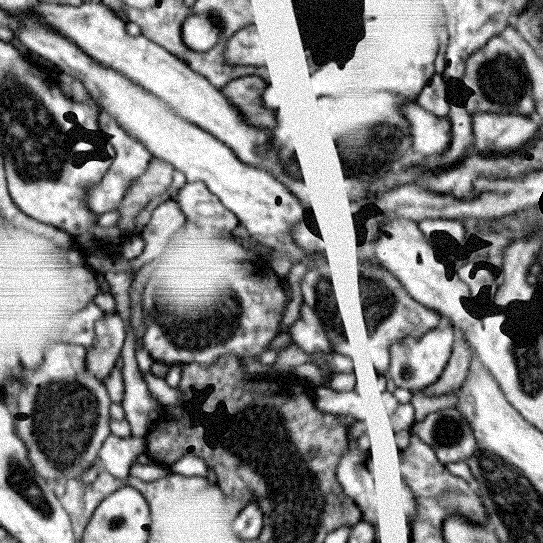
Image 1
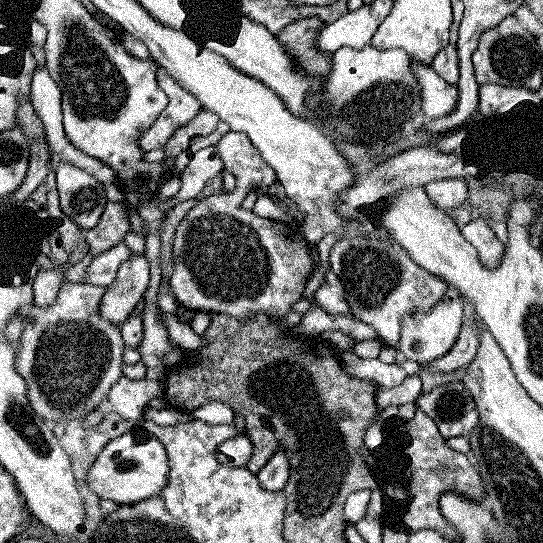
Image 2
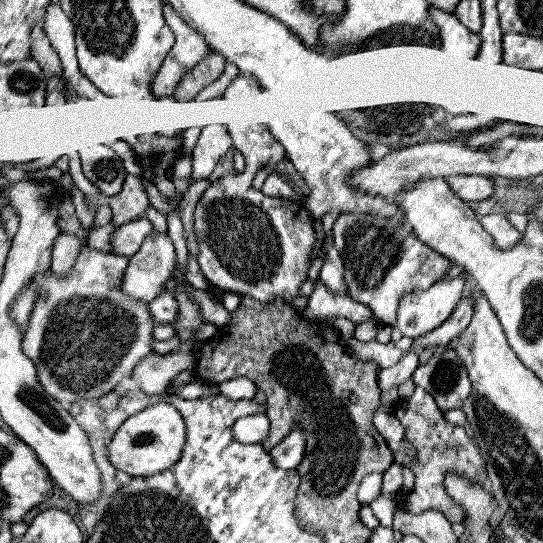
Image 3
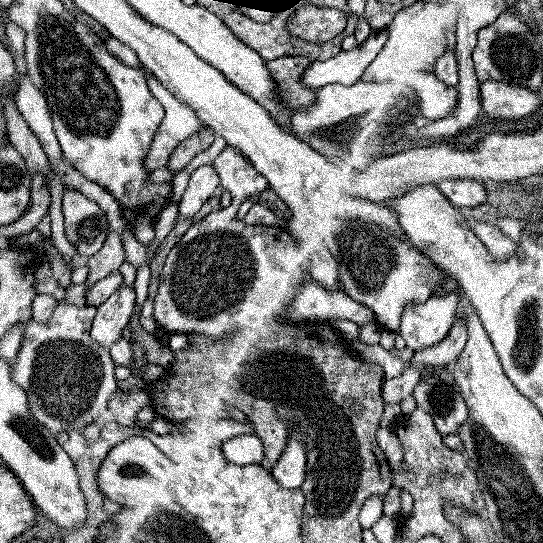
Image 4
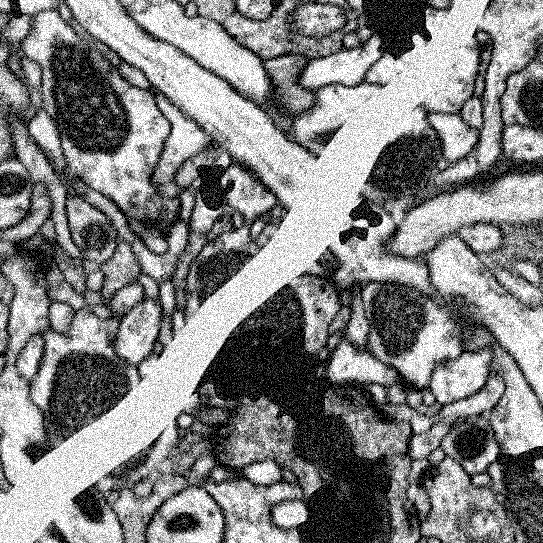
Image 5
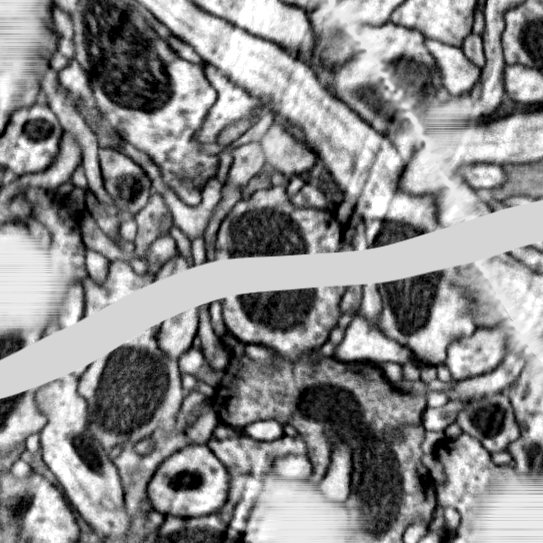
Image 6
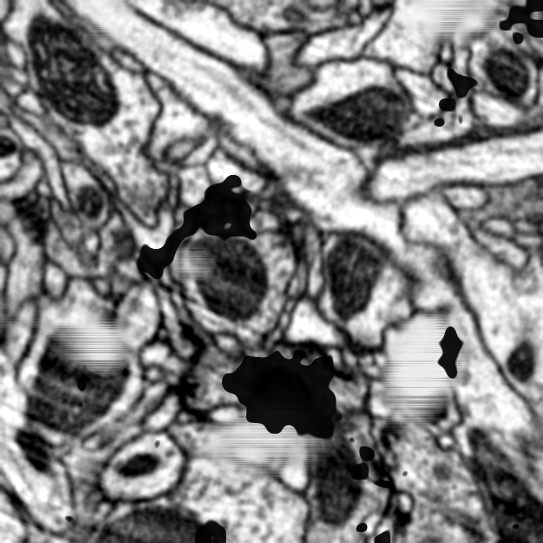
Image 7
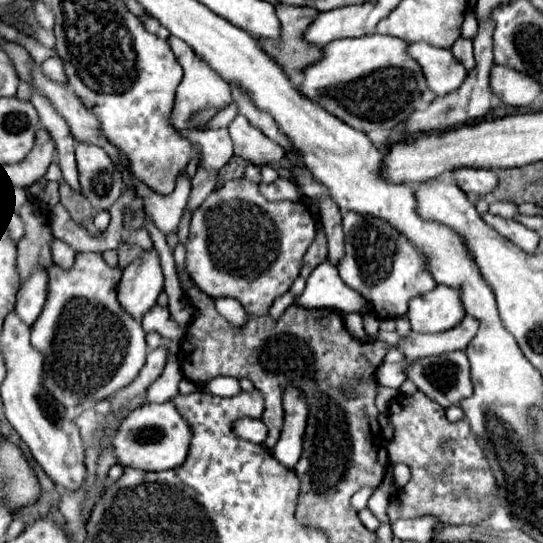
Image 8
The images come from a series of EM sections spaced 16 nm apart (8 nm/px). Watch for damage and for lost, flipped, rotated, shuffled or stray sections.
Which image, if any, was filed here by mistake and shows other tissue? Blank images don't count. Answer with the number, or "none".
none

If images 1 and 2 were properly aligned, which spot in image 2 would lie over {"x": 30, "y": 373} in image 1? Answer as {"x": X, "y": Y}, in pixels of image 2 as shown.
{"x": 40, "y": 312}

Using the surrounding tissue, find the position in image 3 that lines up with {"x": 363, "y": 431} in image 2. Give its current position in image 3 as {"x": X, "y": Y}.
{"x": 370, "y": 413}

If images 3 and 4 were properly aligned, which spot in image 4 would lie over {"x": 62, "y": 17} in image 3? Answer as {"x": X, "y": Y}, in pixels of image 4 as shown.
{"x": 33, "y": 91}

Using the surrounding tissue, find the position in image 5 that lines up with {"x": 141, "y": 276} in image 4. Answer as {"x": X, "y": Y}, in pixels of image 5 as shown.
{"x": 164, "y": 288}

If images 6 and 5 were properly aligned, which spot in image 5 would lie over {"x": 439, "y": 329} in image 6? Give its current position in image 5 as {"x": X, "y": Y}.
{"x": 425, "y": 352}

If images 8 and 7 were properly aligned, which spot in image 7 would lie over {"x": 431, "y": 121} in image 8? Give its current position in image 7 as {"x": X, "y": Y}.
{"x": 418, "y": 141}

